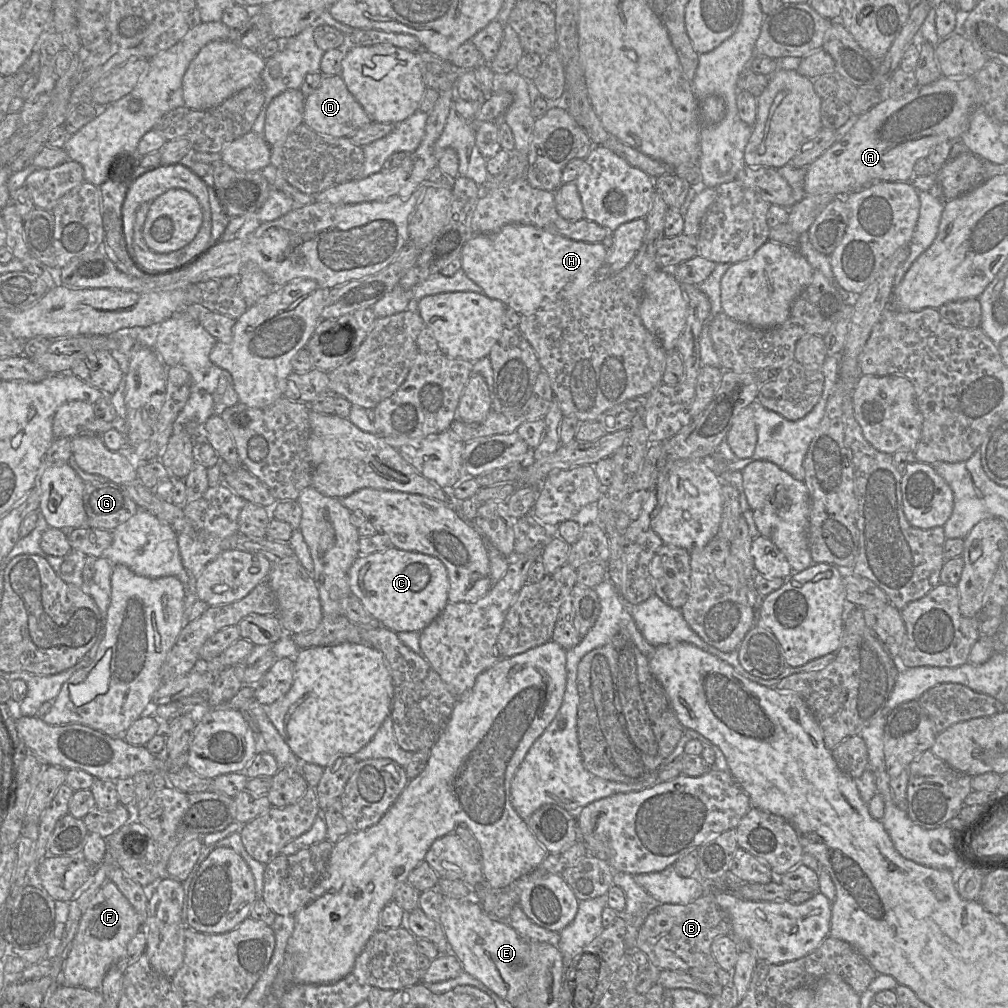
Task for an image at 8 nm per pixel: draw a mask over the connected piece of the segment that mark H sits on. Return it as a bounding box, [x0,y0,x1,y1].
[461,223,608,315]

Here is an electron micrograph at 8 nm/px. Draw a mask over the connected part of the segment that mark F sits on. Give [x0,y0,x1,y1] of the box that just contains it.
[56,880,142,990]

